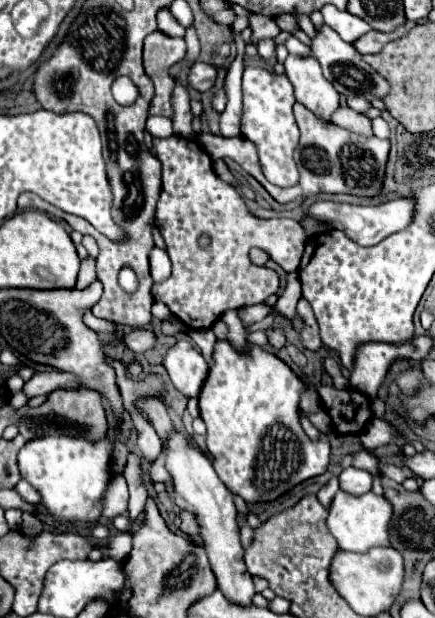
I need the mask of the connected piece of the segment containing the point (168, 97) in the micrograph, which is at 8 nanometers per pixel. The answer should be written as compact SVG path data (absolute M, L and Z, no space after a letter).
M152 32L144 40L144 70L154 82L156 98L150 104L150 114L174 118L172 108L172 88L174 78L170 78L168 70L180 62L186 54L184 38L170 38L162 32Z

